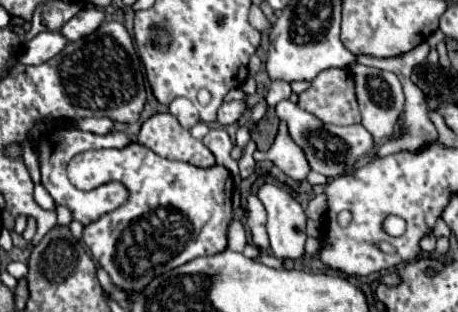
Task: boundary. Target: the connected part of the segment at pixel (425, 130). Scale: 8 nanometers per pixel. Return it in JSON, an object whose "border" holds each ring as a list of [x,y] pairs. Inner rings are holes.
{"border":[[[404,77],[402,81],[404,93],[406,93],[406,107],[402,121],[406,125],[406,133],[398,139],[390,139],[384,145],[378,147],[378,155],[390,155],[398,151],[418,151],[428,143],[434,143],[438,139],[436,127],[428,119],[428,109],[424,101],[424,93],[408,79]]]}

